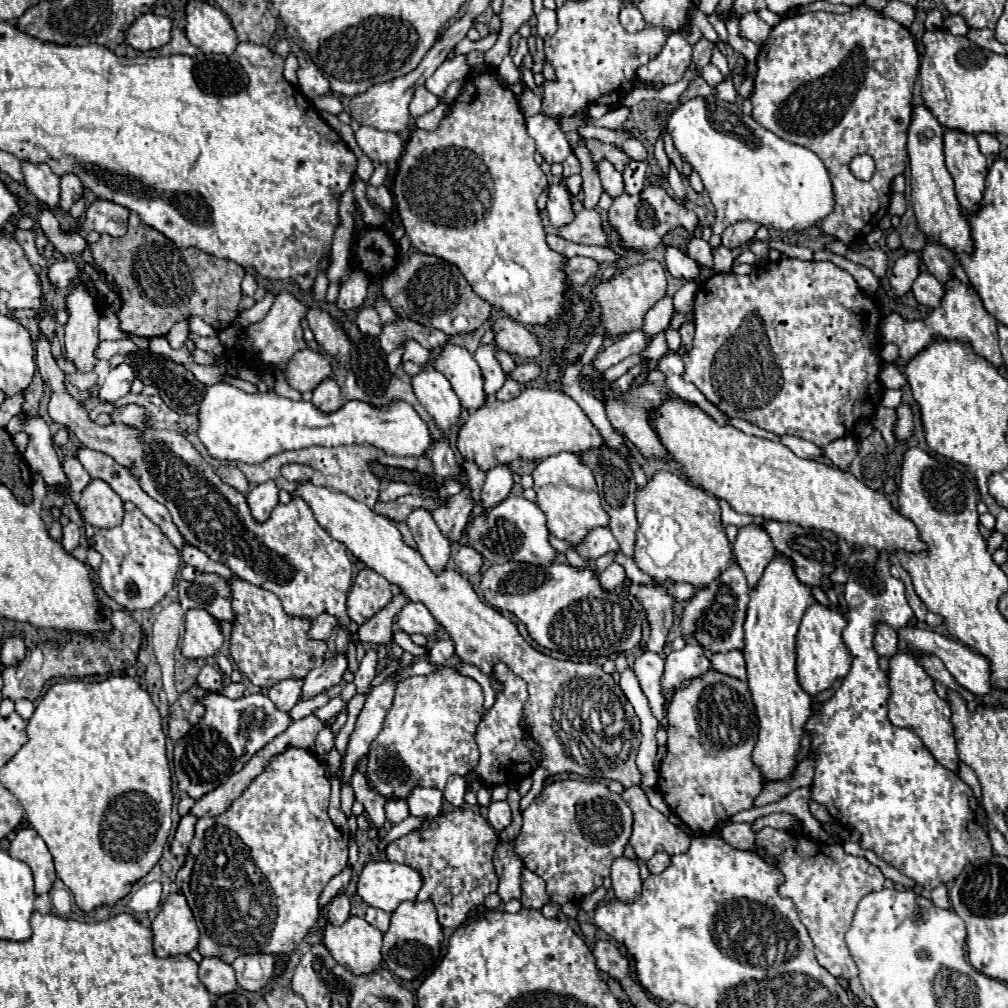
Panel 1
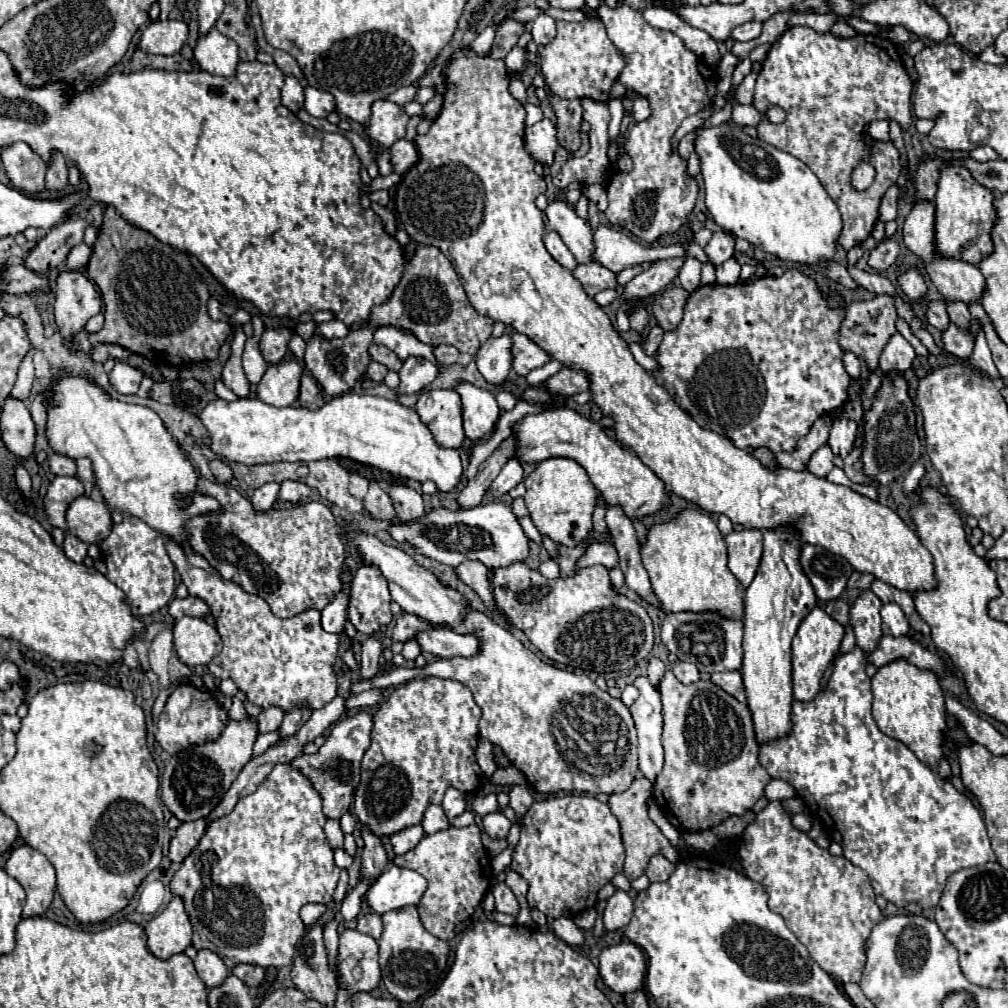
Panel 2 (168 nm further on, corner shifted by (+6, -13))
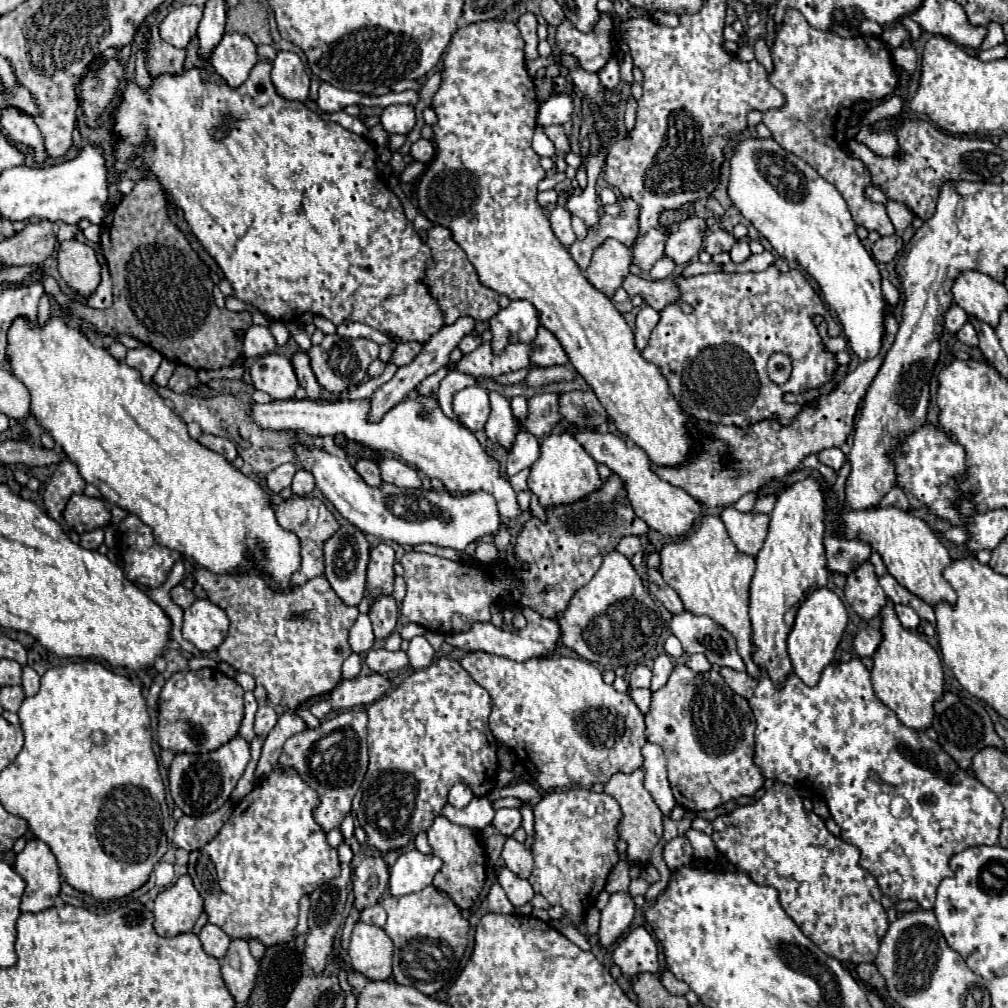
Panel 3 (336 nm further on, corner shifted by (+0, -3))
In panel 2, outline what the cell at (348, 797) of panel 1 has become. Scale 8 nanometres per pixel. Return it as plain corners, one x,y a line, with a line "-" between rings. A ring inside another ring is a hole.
330,818
330,820
326,822
326,826
324,826
324,834
326,834
328,844
330,844
332,848
342,848
344,832
342,832
342,828
340,828
340,820

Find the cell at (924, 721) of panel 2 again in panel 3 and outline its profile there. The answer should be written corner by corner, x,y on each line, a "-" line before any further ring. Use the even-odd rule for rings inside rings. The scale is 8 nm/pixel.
886,604
880,610
880,616
882,642
872,656
874,666
870,670
874,692
882,704
896,712
902,724
906,724
908,728
926,730
928,726
932,726
932,704
940,700
940,696
944,694
942,660
926,640
922,640
920,636
916,636
900,624
892,604

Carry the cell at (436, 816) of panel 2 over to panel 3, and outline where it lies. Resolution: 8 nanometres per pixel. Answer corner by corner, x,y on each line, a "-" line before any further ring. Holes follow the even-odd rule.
472,798
466,808
454,808
454,806
446,804
446,808
442,810
442,816
446,816
450,822
454,822
458,826
482,830
484,826
488,826
492,822
494,808
488,798

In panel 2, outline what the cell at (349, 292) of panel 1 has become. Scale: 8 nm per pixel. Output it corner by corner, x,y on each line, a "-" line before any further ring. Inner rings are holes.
330,320
330,322
324,322
316,328
316,334
322,334
326,338
342,338
348,334
348,328
342,324
342,320

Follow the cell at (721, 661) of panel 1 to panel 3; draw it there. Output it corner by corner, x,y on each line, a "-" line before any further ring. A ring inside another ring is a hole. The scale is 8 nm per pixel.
722,668
720,674
722,674
722,678
726,680
726,684
728,684
736,694
740,694
740,696
744,696
744,698
750,698
752,692
754,692
754,688
756,688
756,684
758,684
758,682
756,682
752,676
748,676
746,672
732,672
732,668

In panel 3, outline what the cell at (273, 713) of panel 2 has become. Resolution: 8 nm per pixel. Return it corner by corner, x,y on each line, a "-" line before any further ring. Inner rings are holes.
268,704
258,706
256,718
254,718
254,732
256,732
258,736
266,736
266,734
274,728
276,720
278,720
278,714
274,712
272,706
268,706

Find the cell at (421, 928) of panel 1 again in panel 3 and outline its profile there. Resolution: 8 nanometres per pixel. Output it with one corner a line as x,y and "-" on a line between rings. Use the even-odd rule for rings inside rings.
432,884
420,892
406,894
406,896
388,894
382,900
382,906
388,912
388,922
384,926
384,932
394,942
394,978
396,978
396,982
404,984
404,986
414,986
416,990
420,990
422,994
428,994
428,996
436,994
446,984
450,984
460,974
460,966
462,966
460,962
466,952
468,932
470,932
470,922
468,922
468,918
462,916
460,908
444,892
436,890

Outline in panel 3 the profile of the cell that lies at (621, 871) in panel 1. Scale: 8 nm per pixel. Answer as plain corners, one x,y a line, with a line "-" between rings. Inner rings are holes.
612,894
608,906
602,910
602,920
600,920
600,930
598,938
604,948
612,946
630,926
634,918
634,900
630,894

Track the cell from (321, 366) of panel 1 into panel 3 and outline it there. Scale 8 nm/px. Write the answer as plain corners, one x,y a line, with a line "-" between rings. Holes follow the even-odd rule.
266,354
256,358
250,366
250,376
256,390
268,392
276,400
292,398
298,390
298,378
292,362
282,354

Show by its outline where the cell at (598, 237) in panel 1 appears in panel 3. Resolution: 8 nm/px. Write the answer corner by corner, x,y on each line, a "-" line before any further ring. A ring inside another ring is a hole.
652,228
646,236
638,236
636,244
632,244
634,264
642,270
650,270
660,258
664,258
664,238
662,228

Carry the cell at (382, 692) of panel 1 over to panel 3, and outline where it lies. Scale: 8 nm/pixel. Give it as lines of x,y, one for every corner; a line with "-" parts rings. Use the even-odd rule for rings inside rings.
344,710
334,718
324,720
318,728
306,728
304,732
290,736
284,744
278,764
282,770
296,770
298,776
318,792
320,804
314,808
314,820
324,832
338,828
350,814
352,798
364,780
368,766
366,724
368,716
364,710

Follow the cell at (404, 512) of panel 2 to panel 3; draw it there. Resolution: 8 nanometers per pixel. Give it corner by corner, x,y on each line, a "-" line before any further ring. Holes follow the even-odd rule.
396,458
380,460
378,468
380,468
384,482
390,482
390,484
396,484
402,488
422,488
422,482
420,482
416,470

